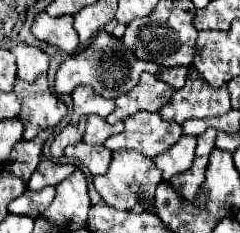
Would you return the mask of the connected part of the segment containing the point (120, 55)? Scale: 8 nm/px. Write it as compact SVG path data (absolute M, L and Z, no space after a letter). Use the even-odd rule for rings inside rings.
M102 30L100 34L96 34L92 44L88 44L82 52L70 56L66 62L60 64L60 68L56 72L56 80L54 80L54 90L56 90L56 94L70 94L76 86L88 84L96 90L96 94L100 94L104 98L118 98L120 94L126 94L128 90L132 90L132 86L136 86L142 72L150 72L174 88L182 88L188 78L188 68L184 68L184 66L162 68L162 66L156 66L154 62L138 60L132 54L132 50L128 50L124 46L124 42L120 38L114 38L112 34Z

